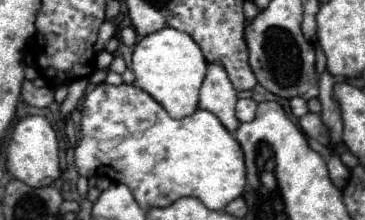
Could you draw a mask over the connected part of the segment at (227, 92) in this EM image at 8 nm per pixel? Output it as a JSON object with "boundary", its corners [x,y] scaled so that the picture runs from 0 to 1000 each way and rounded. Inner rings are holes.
{"boundary":[[[575,286],[570,341],[548,405],[542,486],[586,514],[608,550],[608,568],[636,605],[658,568],[658,550],[647,541],[647,514],[641,514],[647,459],[652,459],[652,432],[641,414],[614,305]]]}

